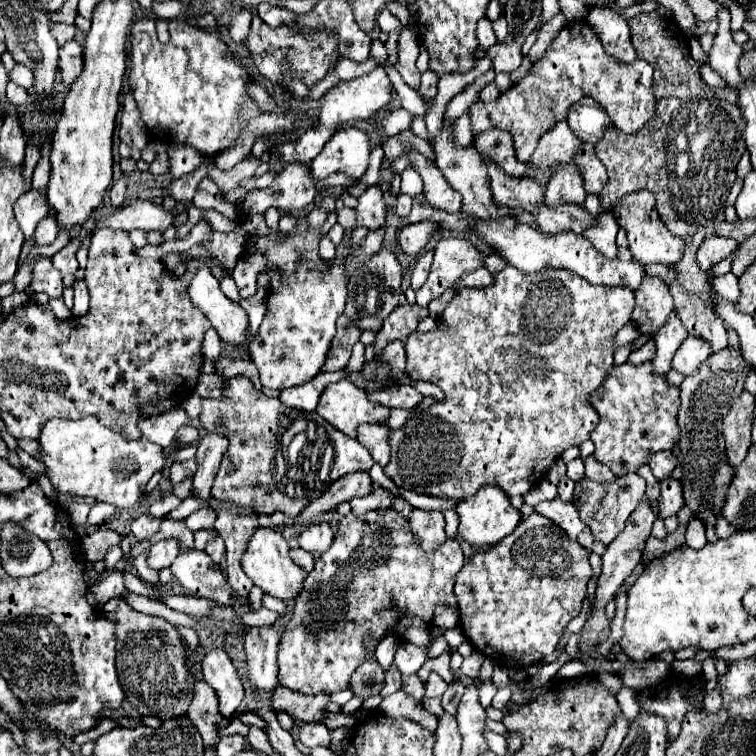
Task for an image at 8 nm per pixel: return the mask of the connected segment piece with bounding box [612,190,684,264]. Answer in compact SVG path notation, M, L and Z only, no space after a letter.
M638 190L634 194L624 196L624 200L620 200L616 204L612 214L616 216L620 228L626 230L628 242L630 242L630 252L636 262L640 262L640 264L656 264L656 262L676 264L676 262L680 262L680 256L684 252L684 242L680 238L672 236L668 232L668 228L662 224L662 220L656 214L656 208L654 208L654 196L648 190Z

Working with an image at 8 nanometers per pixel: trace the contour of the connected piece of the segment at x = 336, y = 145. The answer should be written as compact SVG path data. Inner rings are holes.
M358 128L338 130L322 148L322 152L310 162L310 172L316 182L330 174L342 172L354 178L364 176L368 170L368 134Z

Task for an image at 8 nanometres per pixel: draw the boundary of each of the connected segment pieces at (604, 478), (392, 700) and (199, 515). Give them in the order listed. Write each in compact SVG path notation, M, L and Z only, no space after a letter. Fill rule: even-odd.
M588 456L582 462L584 462L584 468L586 468L586 476L588 478L592 478L596 482L612 482L614 480L612 470L606 464L598 462L594 456Z
M398 690L398 692L394 692L392 696L384 698L378 708L380 708L386 716L390 716L390 718L406 718L406 720L412 720L412 722L420 724L422 728L430 730L432 734L434 734L436 728L438 728L438 724L436 724L438 718L432 716L430 712L426 712L418 700L414 700L412 696L408 696L408 694L402 692L402 690Z
M200 508L194 514L190 514L184 524L192 532L198 532L198 530L214 530L214 520L216 520L216 512L212 508Z

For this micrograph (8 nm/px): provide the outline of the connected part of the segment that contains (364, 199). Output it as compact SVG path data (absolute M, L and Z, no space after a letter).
M378 186L368 188L360 198L358 198L358 226L364 226L368 230L378 230L386 222L386 212L388 206L382 198L382 190Z

